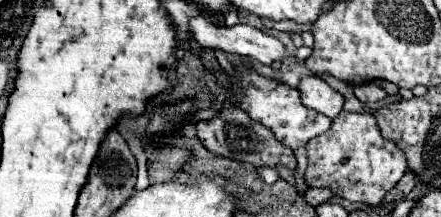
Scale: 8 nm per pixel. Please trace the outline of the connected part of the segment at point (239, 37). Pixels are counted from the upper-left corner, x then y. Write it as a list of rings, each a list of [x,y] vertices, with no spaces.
[[[191,17],[189,19],[189,31],[193,35],[193,39],[201,45],[201,47],[217,47],[217,49],[223,49],[223,51],[229,51],[229,53],[239,53],[239,55],[247,55],[251,59],[257,59],[261,61],[263,65],[271,65],[275,61],[283,61],[287,57],[293,57],[297,61],[305,61],[309,55],[312,53],[312,48],[307,46],[301,46],[293,55],[287,53],[285,45],[277,39],[277,37],[271,37],[271,35],[265,35],[261,33],[259,29],[255,27],[249,27],[249,25],[233,25],[233,27],[215,27],[213,23],[209,23],[205,17]]]

